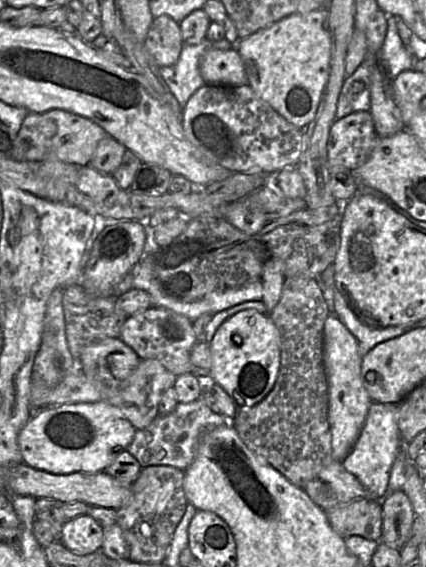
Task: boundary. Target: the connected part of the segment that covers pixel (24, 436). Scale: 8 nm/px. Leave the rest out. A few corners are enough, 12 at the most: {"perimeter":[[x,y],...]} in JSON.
{"perimeter":[[113,405],[35,411],[23,463],[54,475],[99,473],[136,428]]}

